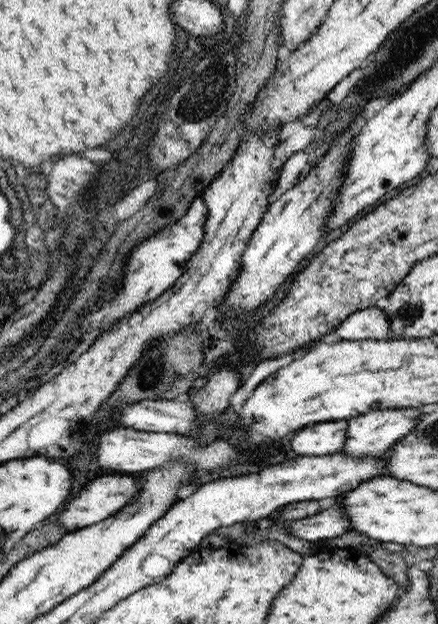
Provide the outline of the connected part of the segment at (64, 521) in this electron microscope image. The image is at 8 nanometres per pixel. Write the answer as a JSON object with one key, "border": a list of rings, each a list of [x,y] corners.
{"border":[[[114,473],[97,477],[86,482],[83,488],[73,496],[72,500],[61,508],[59,519],[56,522],[61,524],[63,528],[67,528],[69,533],[85,528],[109,518],[109,515],[117,513],[117,511],[121,510],[121,507],[129,505],[129,501],[139,491],[141,491],[140,485],[138,484],[138,479],[135,478],[135,474]]]}

